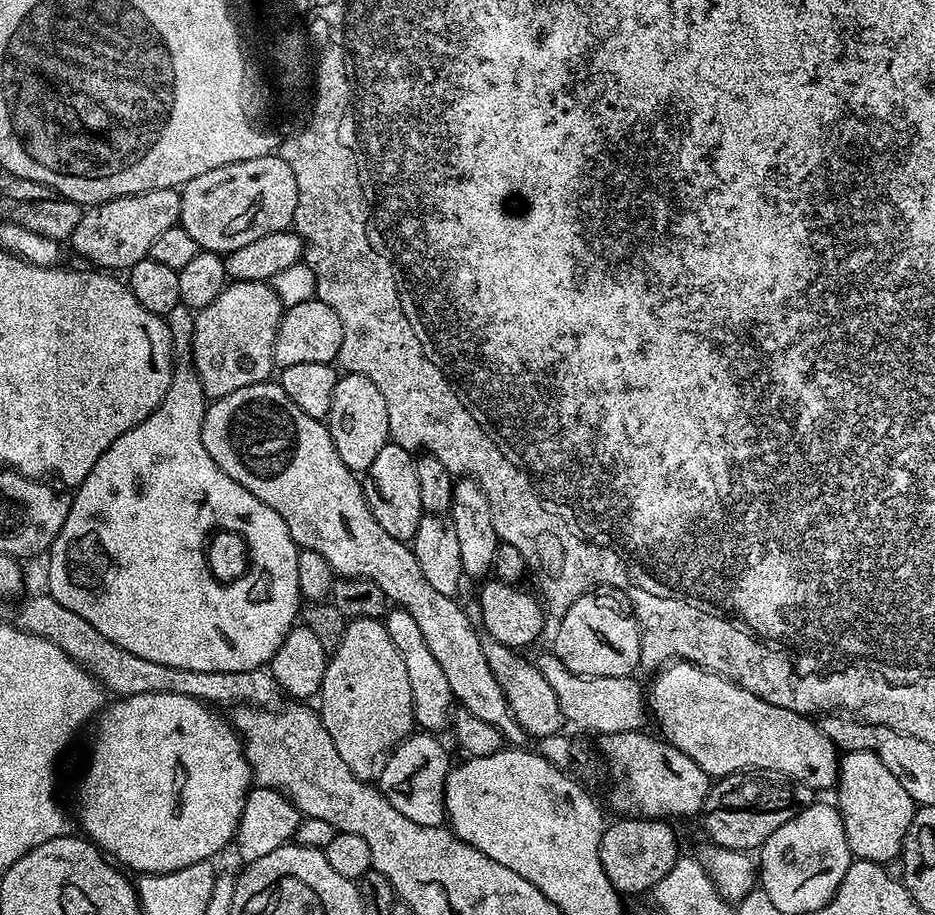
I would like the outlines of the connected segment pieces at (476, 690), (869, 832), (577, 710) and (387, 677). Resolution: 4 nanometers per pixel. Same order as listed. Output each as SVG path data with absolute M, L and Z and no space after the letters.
M266 379L254 386L242 386L242 390L234 390L234 394L212 400L205 407L202 446L218 467L234 478L234 482L246 486L254 498L266 502L266 506L270 506L270 510L274 510L278 518L286 522L290 538L294 538L297 548L322 554L337 577L357 576L374 582L374 586L382 586L389 601L397 608L405 608L414 617L414 622L418 622L418 630L422 630L422 638L426 638L430 654L434 654L438 666L442 666L446 674L446 682L450 682L453 701L463 711L474 714L474 718L490 722L490 726L497 728L509 745L525 743L526 733L514 718L506 702L506 694L502 694L502 686L498 686L498 678L494 678L494 670L490 670L490 662L486 662L486 654L482 654L482 636L474 620L472 625L471 618L460 609L459 599L442 594L430 586L430 581L418 566L418 558L405 541L390 538L390 534L378 526L378 518L374 518L364 496L361 477L351 472L342 458L338 458L334 438L330 438L325 421L310 418L310 414L294 406L290 394L286 394L278 382Z
M845 752L840 756L840 775L834 795L846 830L846 842L855 859L887 865L901 855L918 805L902 790L902 782L874 754Z
M554 654L548 656L535 657L534 663L540 669L542 678L550 682L554 694L558 694L558 706L562 706L562 714L569 725L581 728L584 732L596 732L597 737L609 736L618 732L634 732L645 727L646 720L646 688L636 681L635 675L630 676L583 676L574 674L562 666L562 662Z
M358 618L345 623L342 642L328 657L318 697L318 711L320 721L326 726L326 734L334 738L334 746L338 754L342 754L342 762L350 766L359 780L375 781L384 768L388 753L412 735L416 716L412 712L410 678L406 675L406 662L402 662L402 654L398 654L398 646L390 642L383 619Z

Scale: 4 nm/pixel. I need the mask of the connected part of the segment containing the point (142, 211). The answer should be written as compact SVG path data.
M159 188L158 190L154 190L153 192L139 192L138 194L134 194L133 196L123 196L122 198L114 198L113 200L107 200L106 202L102 202L101 204L91 205L87 210L81 211L80 221L78 222L78 226L74 226L74 234L72 235L72 239L70 241L70 247L73 248L74 251L77 252L78 255L81 256L84 260L89 260L89 265L95 266L100 270L120 270L116 268L121 268L121 270L127 270L133 268L138 262L142 262L143 260L149 259L148 251L150 250L150 246L154 246L154 241L156 241L163 232L166 230L170 230L171 228L177 227L180 222L180 193L175 188Z

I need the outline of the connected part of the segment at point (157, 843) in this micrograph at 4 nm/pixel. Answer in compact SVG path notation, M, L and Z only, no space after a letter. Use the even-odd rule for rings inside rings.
M134 694L113 699L95 717L94 724L100 727L100 733L92 740L92 753L89 754L88 765L84 768L84 781L80 784L80 801L76 804L76 812L80 815L81 826L84 827L83 835L101 852L109 857L116 856L112 858L117 865L125 869L133 868L136 874L173 872L186 866L211 861L213 859L211 856L218 855L227 844L229 847L235 841L238 822L242 818L242 810L248 801L248 794L254 781L252 768L244 756L244 742L240 739L240 733L232 727L232 721L227 715L219 716L216 712L219 711L215 707L186 694Z

